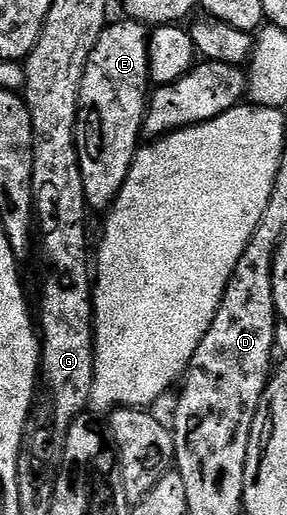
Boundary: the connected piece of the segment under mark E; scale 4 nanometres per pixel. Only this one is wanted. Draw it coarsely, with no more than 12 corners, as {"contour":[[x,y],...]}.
{"contour":[[112,21],[81,76],[75,143],[110,210],[144,137],[148,27]]}

